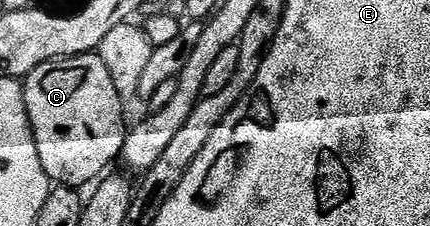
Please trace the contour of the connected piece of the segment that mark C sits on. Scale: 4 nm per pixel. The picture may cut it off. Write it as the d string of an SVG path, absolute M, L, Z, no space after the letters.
M99 54L73 55L69 59L54 59L52 63L42 63L26 76L23 96L27 106L27 116L35 134L37 153L52 184L76 189L82 188L82 183L94 184L108 170L106 167L114 159L116 162L122 156L123 142L127 139L129 130L129 123L123 120L125 100L118 95L109 69L106 68Z

